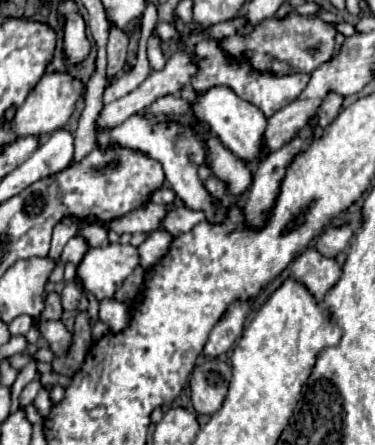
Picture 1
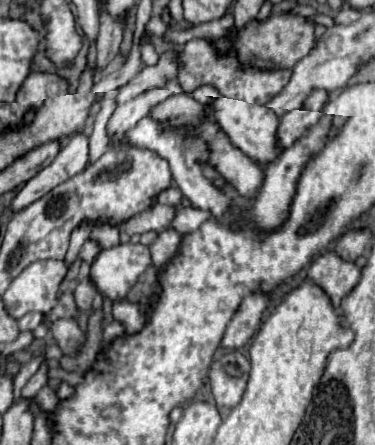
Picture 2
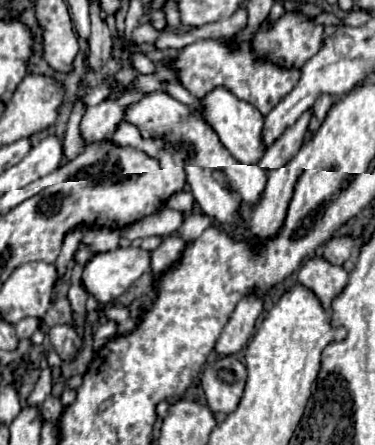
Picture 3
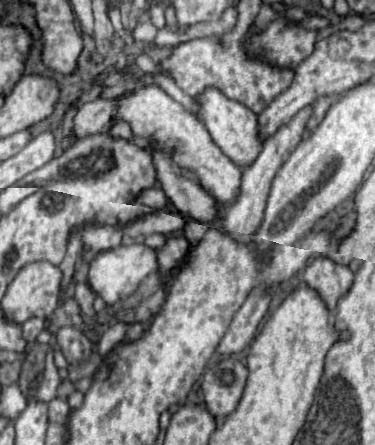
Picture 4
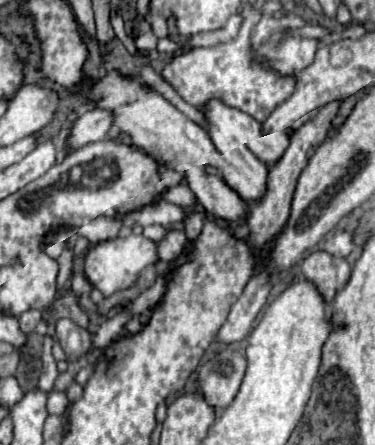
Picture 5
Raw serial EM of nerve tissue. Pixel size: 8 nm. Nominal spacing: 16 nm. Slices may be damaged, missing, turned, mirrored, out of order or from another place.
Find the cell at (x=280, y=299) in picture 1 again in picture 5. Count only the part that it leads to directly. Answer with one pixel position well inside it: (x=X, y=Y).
(x=283, y=356)

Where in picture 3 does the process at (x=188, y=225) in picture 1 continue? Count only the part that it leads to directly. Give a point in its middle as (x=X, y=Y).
(x=193, y=225)

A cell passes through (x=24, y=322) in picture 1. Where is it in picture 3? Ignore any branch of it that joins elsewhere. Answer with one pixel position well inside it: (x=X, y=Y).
(x=27, y=328)

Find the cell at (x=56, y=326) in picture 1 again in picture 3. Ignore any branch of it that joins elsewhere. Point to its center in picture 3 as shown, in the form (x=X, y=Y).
(x=62, y=333)

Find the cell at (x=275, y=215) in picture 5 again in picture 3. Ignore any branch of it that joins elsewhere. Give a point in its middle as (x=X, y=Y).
(x=269, y=216)

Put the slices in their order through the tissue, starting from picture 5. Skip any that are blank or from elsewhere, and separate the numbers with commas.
5, 4, 3, 2, 1

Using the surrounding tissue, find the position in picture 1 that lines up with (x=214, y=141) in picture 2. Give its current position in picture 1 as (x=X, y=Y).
(x=206, y=141)

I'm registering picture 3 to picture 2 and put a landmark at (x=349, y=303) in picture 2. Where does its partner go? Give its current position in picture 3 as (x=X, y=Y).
(x=340, y=302)

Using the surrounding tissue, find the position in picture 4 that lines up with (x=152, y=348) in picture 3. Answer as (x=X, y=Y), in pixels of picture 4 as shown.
(x=159, y=353)

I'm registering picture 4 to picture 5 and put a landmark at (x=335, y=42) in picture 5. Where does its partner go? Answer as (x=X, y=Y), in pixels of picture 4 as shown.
(x=332, y=34)

